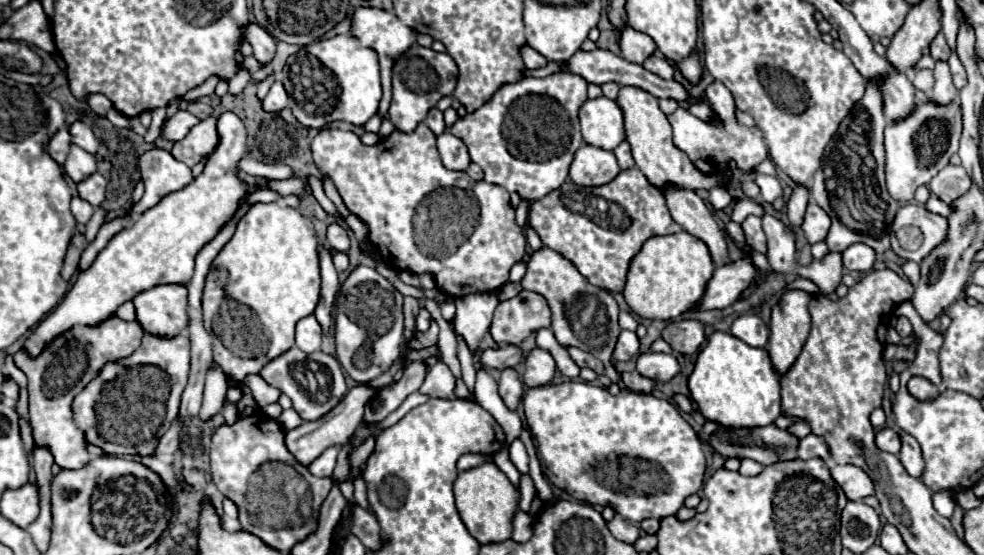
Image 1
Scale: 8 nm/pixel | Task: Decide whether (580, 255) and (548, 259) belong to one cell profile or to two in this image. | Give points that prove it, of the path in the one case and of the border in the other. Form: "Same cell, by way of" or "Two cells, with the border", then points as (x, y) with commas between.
Two cells, with the border (543, 245), (558, 251), (569, 261), (572, 261), (579, 270), (579, 273), (589, 280), (589, 283), (613, 294)

